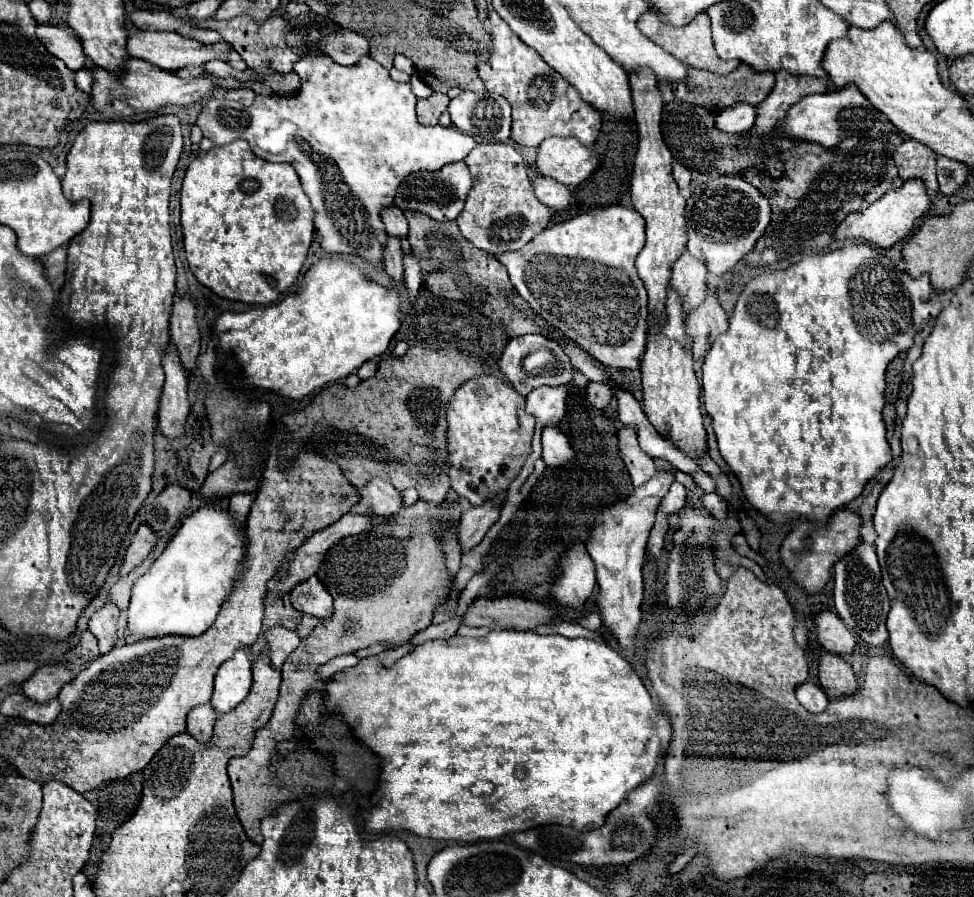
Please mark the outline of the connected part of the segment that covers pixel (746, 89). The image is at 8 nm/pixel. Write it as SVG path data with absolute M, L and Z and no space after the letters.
M740 65L736 71L728 75L716 75L710 71L700 71L700 69L690 69L688 77L680 83L672 83L672 93L686 103L700 105L714 115L726 109L728 105L734 103L748 103L748 105L758 105L774 87L774 75L772 73L756 73L748 65Z

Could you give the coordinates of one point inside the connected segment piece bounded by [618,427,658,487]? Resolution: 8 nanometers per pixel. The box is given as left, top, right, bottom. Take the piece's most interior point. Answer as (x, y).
(640, 467)

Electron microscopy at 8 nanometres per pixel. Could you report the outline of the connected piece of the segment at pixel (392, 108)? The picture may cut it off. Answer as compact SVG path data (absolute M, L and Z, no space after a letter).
M320 55L320 57L302 57L298 63L295 63L293 70L298 73L301 79L300 91L298 91L296 95L290 95L290 97L286 97L286 95L268 95L268 97L258 95L256 101L254 101L254 105L250 105L250 107L246 107L246 105L242 105L242 103L238 103L238 101L228 101L228 99L224 99L224 97L212 97L212 99L208 99L206 107L202 109L196 125L202 129L204 137L208 137L210 141L214 141L216 145L226 145L226 143L232 143L234 139L246 139L246 141L250 143L252 151L254 151L258 157L262 157L262 159L266 159L266 161L272 161L272 163L274 163L274 161L288 161L288 163L296 169L300 181L302 181L302 187L304 187L304 191L308 193L308 197L310 197L310 201L312 201L314 227L316 227L316 233L320 235L320 245L322 245L322 249L328 251L328 253L360 255L360 257L364 257L366 261L370 261L374 267L376 267L376 265L382 265L382 263L384 263L384 247L386 247L388 235L386 235L386 231L384 231L384 223L382 223L380 211L394 205L394 195L396 195L400 183L404 181L404 177L408 177L410 173L424 171L424 169L428 169L428 171L438 171L440 167L444 167L444 165L448 165L448 163L462 161L462 159L474 149L476 141L474 141L472 137L456 131L454 127L448 127L448 129L446 129L446 127L440 127L440 125L434 125L434 127L420 125L420 123L416 121L416 111L414 111L414 107L416 107L416 97L414 97L410 85L408 85L408 83L396 83L396 81L388 75L388 69L384 69L384 67L382 67L380 63L376 63L372 57L364 57L364 59L360 61L360 65L354 65L354 67L342 67L342 65L334 63L330 57L324 57L324 55Z

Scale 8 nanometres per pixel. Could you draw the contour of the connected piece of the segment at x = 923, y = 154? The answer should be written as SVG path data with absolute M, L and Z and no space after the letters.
M906 139L892 149L892 159L902 179L920 179L930 195L938 193L936 153L932 149L922 143L914 143L914 139Z

